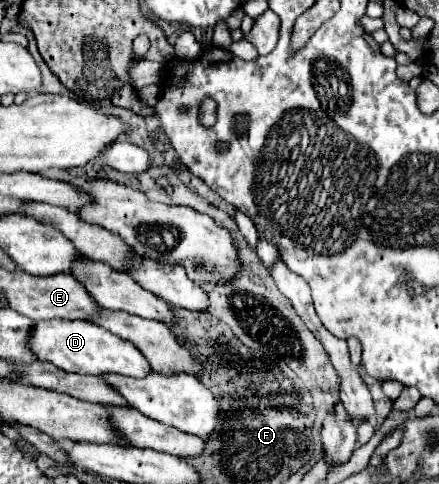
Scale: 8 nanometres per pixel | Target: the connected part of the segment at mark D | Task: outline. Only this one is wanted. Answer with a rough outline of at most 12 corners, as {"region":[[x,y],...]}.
{"region":[[40,322],[30,348],[64,372],[144,378],[132,342],[90,322]]}

